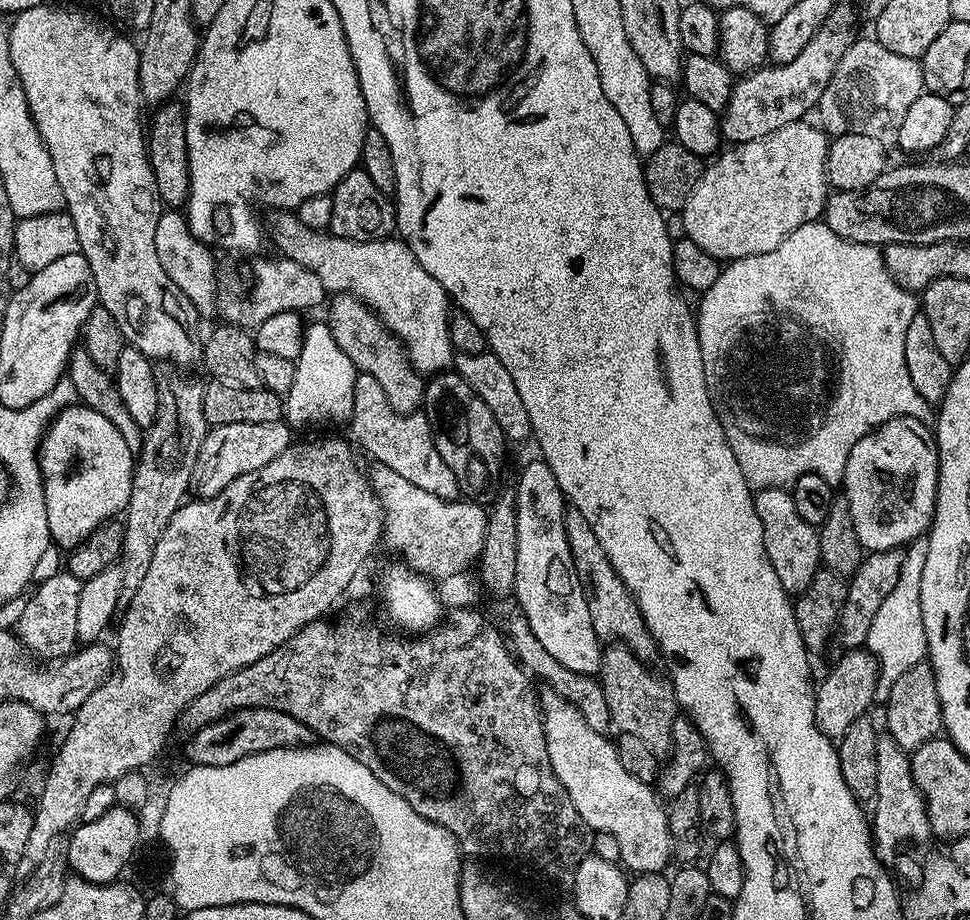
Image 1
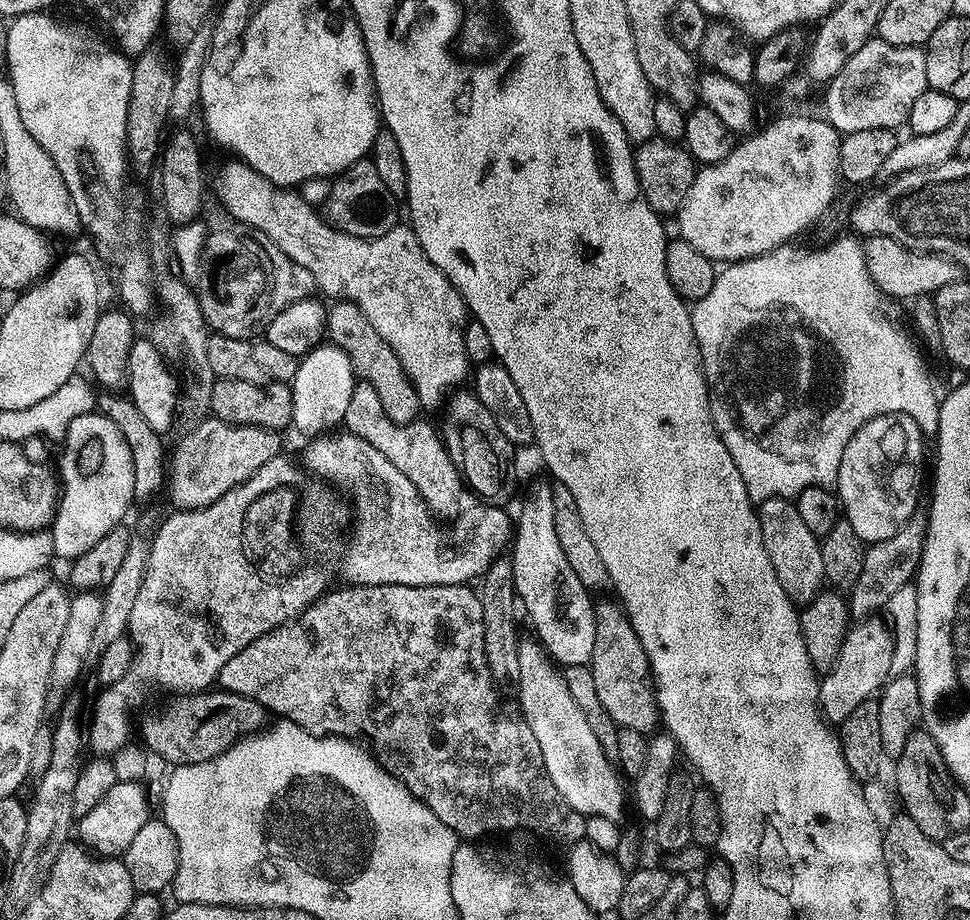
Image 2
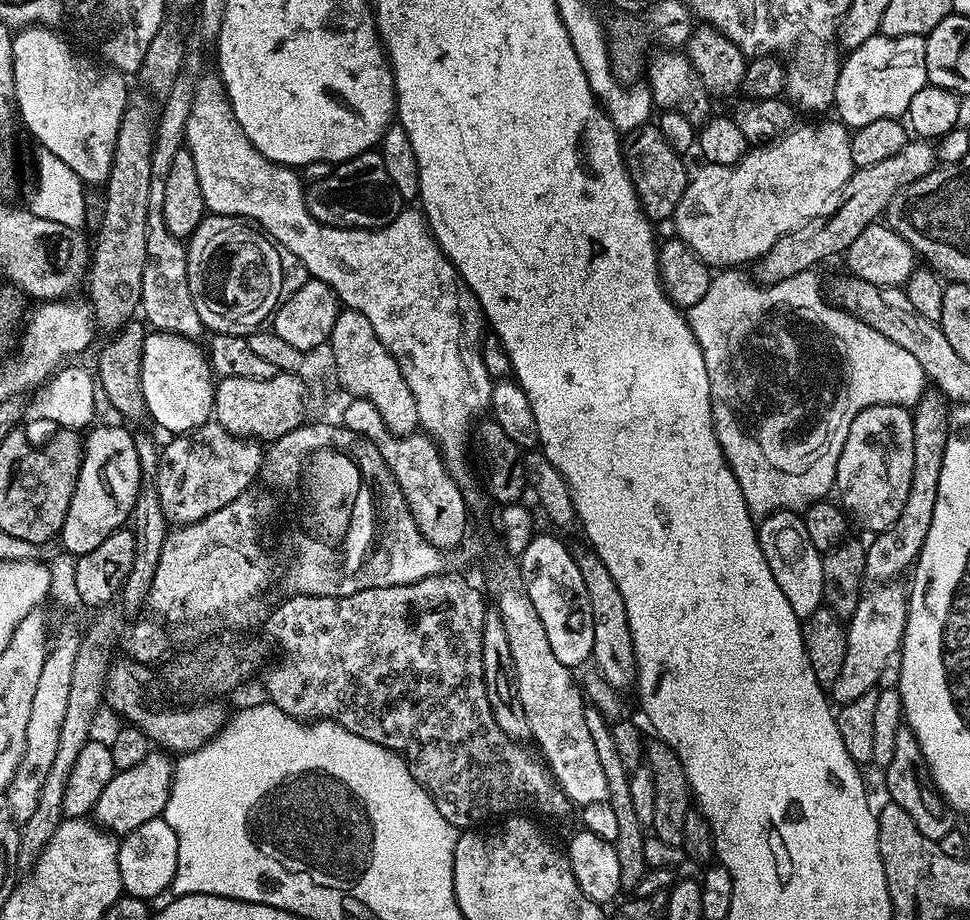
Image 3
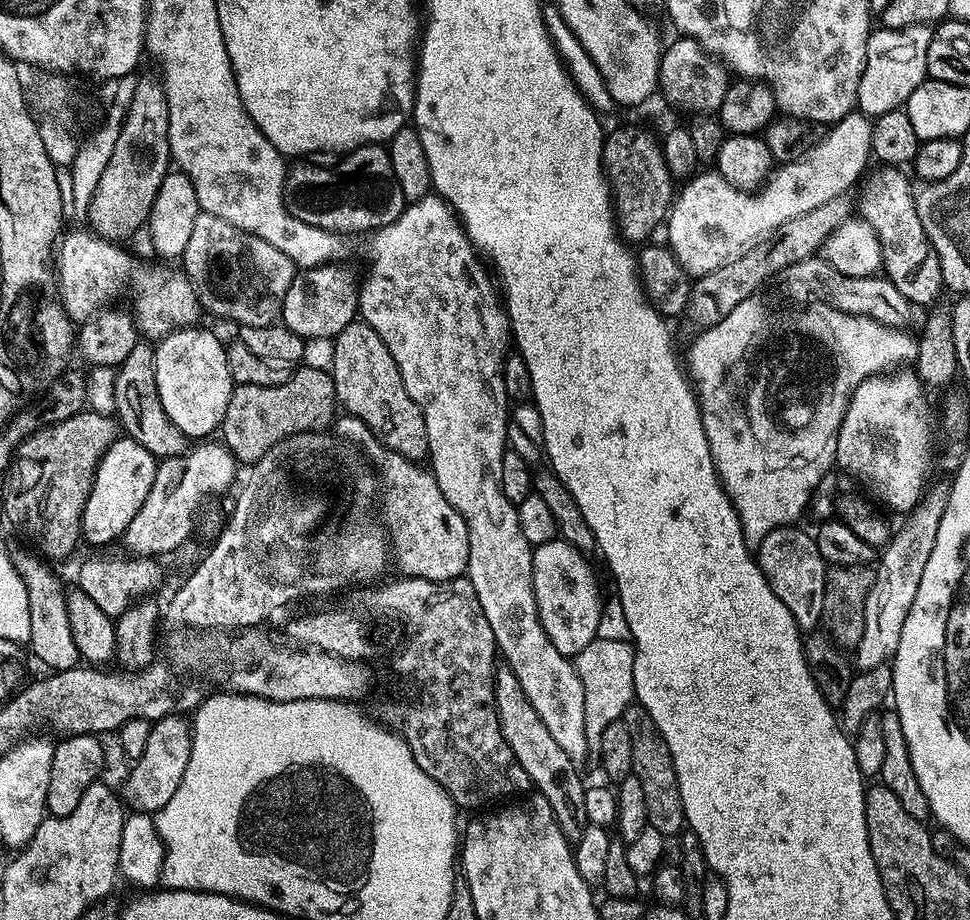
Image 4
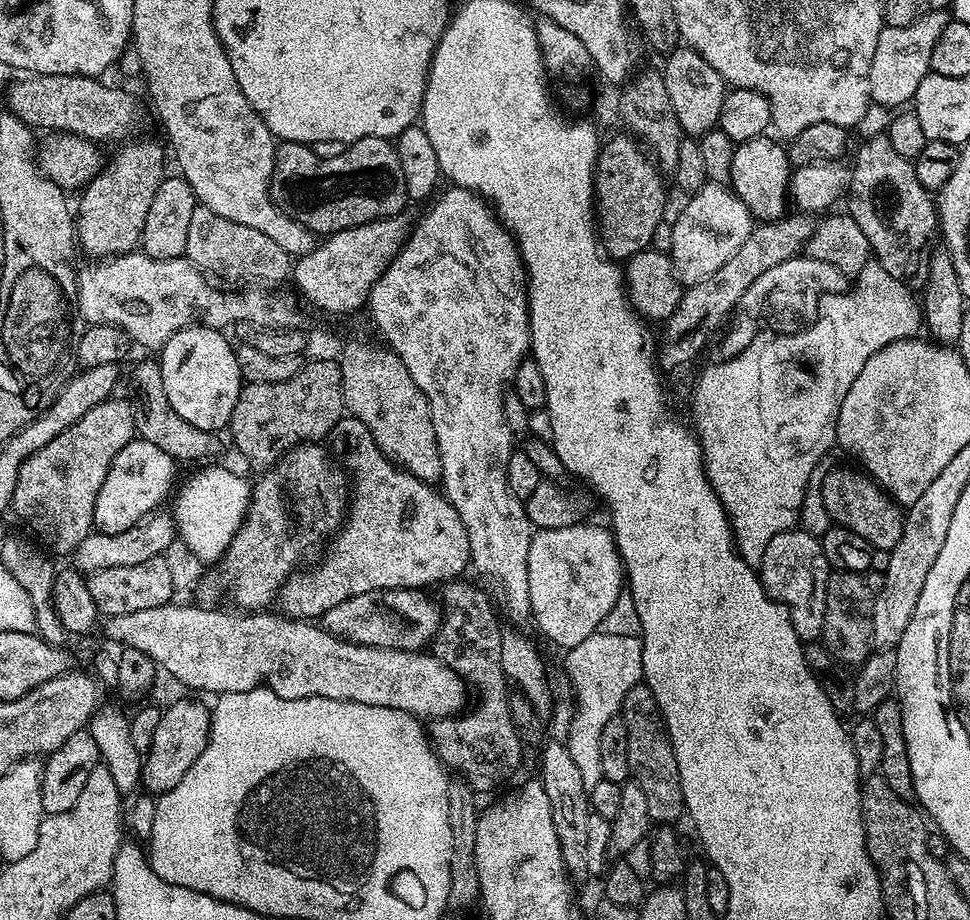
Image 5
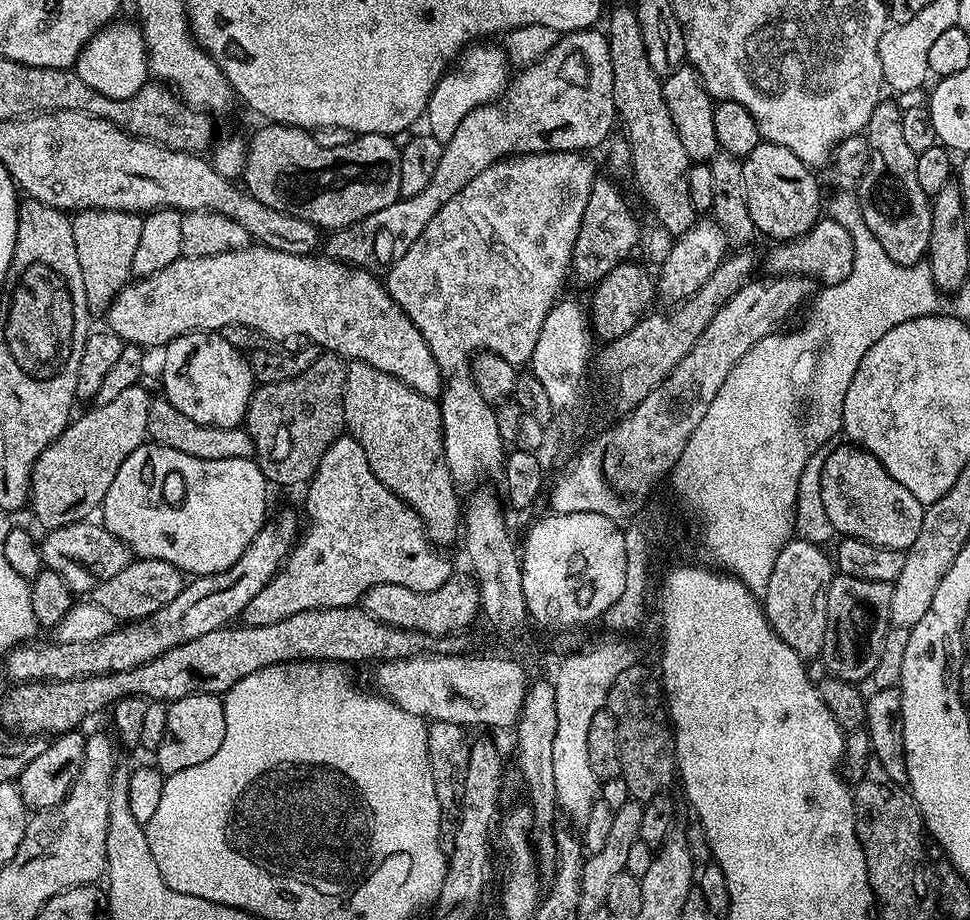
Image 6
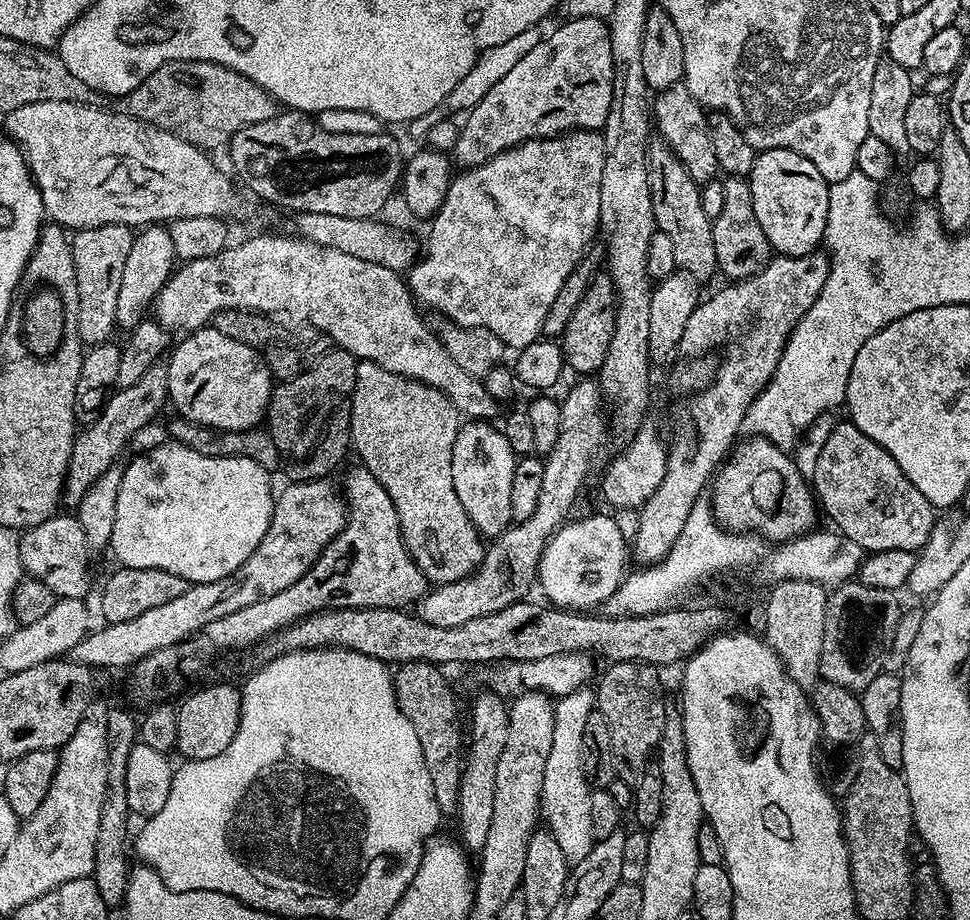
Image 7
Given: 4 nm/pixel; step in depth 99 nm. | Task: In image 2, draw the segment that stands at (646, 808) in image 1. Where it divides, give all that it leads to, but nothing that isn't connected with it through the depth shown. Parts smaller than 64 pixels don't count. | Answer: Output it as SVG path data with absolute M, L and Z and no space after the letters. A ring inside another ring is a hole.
M521 639L518 646L518 691L520 708L528 723L527 731L534 734L538 750L542 750L544 773L550 782L554 782L558 794L562 794L562 798L566 798L566 802L570 802L570 806L585 818L602 816L619 821L624 812L621 773L614 767L613 761L606 758L602 746L598 746L598 738L594 738L594 730L590 730L590 722L586 722L582 706L574 702L557 661L549 656L548 649L539 639L531 639Z

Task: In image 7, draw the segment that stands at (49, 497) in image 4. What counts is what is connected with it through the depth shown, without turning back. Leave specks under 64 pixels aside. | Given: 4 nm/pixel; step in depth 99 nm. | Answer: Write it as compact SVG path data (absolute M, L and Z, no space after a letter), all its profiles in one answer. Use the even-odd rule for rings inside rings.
M164 362L150 366L150 370L146 370L138 382L134 382L134 386L113 391L95 419L79 429L77 438L72 443L68 473L64 479L63 503L79 506L90 486L94 486L94 482L98 482L106 470L114 467L116 459L123 454L124 447L159 414L160 407L168 403L168 365Z

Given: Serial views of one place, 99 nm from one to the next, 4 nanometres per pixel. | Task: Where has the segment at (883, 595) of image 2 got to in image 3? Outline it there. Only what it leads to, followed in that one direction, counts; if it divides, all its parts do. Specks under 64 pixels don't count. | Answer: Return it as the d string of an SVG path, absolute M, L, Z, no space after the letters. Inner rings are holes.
M935 386L925 387L920 400L911 409L914 426L914 474L910 478L910 494L902 514L885 532L875 533L867 545L865 577L872 582L892 582L916 563L930 522L934 522L934 502L938 502L938 477L942 474L942 458L946 458L946 442L950 431L950 401Z

